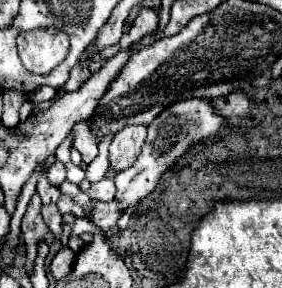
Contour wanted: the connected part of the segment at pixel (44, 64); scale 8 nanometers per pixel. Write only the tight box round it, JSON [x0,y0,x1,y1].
[17,26,69,74]

